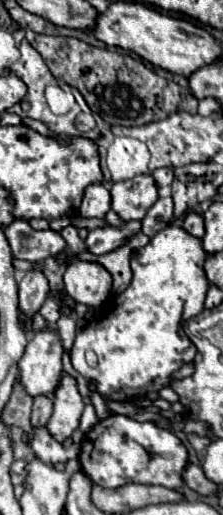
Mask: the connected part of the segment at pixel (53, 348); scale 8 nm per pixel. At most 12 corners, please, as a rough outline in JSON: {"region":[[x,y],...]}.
{"region":[[37,331],[19,361],[33,397],[55,393],[63,373],[63,341]]}

